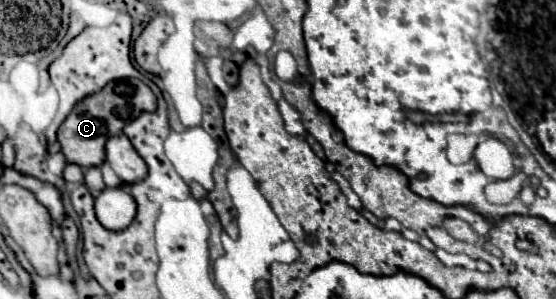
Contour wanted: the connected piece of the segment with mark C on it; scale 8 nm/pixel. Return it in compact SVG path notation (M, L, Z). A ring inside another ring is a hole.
M127 78L127 80L107 82L99 92L79 100L71 110L71 114L65 118L65 122L59 126L57 140L61 144L61 154L65 156L65 162L77 164L81 168L101 166L105 160L105 140L121 134L123 126L135 120L139 114L155 110L157 110L157 98L149 90L149 86L143 84L141 80Z

